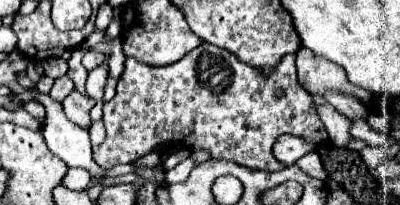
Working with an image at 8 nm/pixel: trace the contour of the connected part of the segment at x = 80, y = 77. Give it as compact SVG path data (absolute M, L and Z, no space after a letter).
M83 43L83 45L79 45L79 47L75 47L75 49L71 51L71 59L69 59L69 71L67 71L69 79L71 79L73 83L75 83L77 91L79 91L79 93L83 93L83 95L87 95L87 91L85 91L85 81L87 81L87 69L85 69L85 67L81 65L81 59L83 59L85 51L87 51L85 43Z

